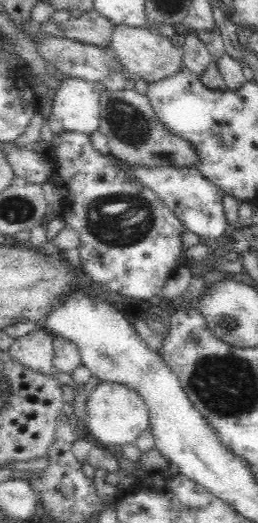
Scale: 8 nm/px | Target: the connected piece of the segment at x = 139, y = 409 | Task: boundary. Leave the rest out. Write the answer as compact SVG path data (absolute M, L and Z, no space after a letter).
M101 381L87 396L86 425L89 435L104 446L136 444L136 439L149 429L149 413L142 396L120 383Z

